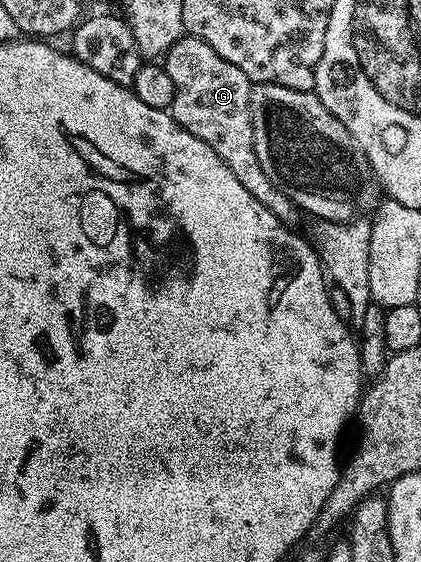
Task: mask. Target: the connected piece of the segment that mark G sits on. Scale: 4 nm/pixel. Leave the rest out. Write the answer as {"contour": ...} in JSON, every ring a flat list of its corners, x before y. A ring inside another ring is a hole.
{"contour":[[187,33,166,52,162,65,166,73,170,73,170,81,174,81,174,101,170,108,172,120,182,129,194,133,194,137,206,141,206,145,226,161,230,173,242,181,250,197,262,201,278,221,295,228,296,222,302,218,300,208,286,197,282,189,278,189,278,185,274,185,274,181,270,181,270,177,266,177,266,173,262,173,258,153,254,153,254,129,248,112,252,80,238,69,238,65,230,65,226,57,218,57,206,41]]}

